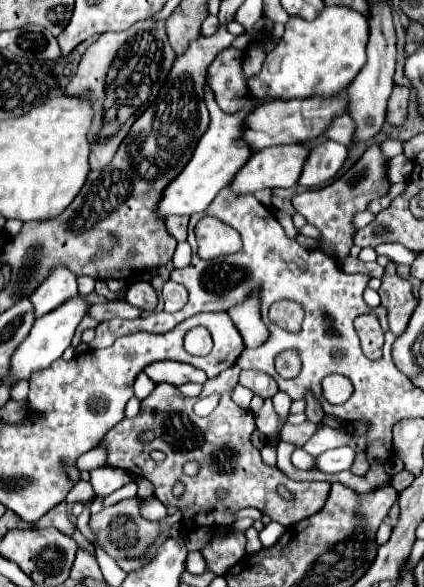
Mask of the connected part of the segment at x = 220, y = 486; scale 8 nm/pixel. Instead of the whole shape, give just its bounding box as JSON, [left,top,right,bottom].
[99,365,329,531]

